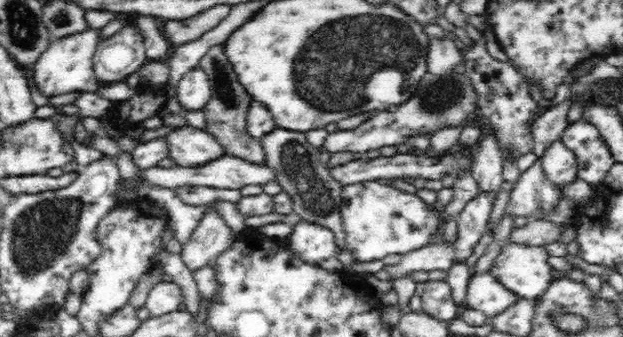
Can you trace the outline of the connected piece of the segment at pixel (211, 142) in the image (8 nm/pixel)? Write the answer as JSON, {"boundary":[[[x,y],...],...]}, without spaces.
{"boundary":[[[190,125],[171,129],[163,135],[162,141],[167,148],[167,156],[181,167],[195,167],[221,157],[223,153],[223,147],[215,135]]]}

